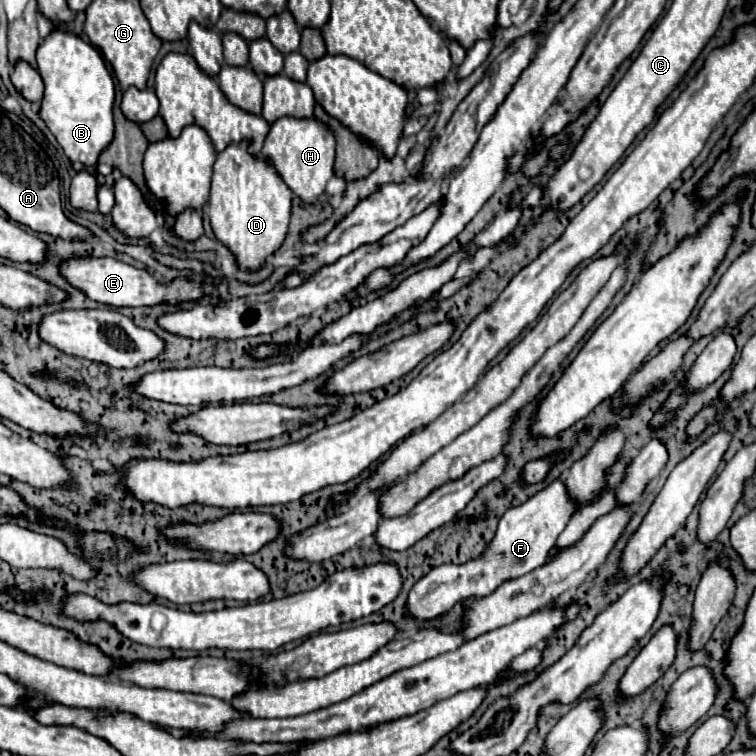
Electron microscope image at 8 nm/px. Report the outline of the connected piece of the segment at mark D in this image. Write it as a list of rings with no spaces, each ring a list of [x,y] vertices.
[[[250,140],[232,142],[226,150],[216,154],[208,202],[208,216],[214,234],[236,254],[240,270],[260,268],[264,258],[284,242],[292,204],[292,190],[272,162],[268,158],[250,154],[248,146]]]

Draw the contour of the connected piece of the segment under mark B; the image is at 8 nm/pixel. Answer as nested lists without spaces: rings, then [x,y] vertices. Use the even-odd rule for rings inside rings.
[[[54,28],[46,38],[42,38],[36,52],[36,62],[44,80],[40,118],[46,122],[72,162],[86,156],[86,166],[94,166],[100,152],[112,142],[114,136],[112,106],[115,84],[104,64],[104,58],[78,34]]]

